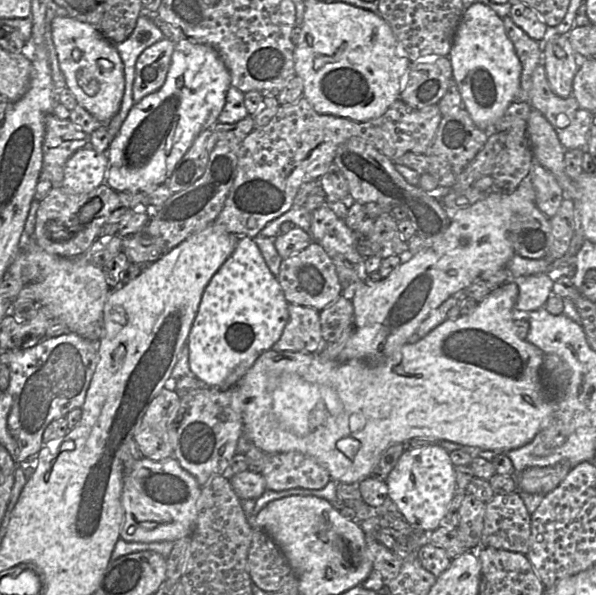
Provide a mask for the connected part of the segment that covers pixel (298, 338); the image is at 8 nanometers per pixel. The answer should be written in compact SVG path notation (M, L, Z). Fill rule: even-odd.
M289 304L289 320L270 350L291 352L319 352L324 341L321 332L320 311Z

